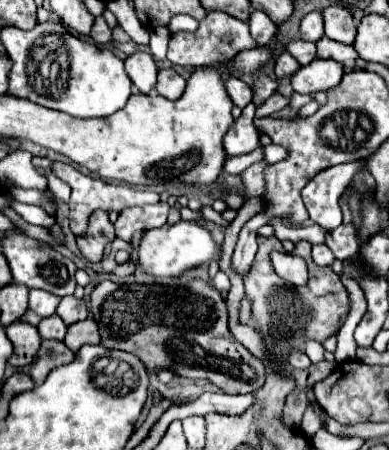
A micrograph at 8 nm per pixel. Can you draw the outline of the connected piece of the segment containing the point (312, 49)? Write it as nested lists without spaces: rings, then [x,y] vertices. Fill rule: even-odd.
[[[296,39],[292,43],[288,43],[286,47],[296,59],[300,65],[308,65],[310,61],[316,59],[316,43],[310,43],[310,41],[302,41],[302,39]]]

